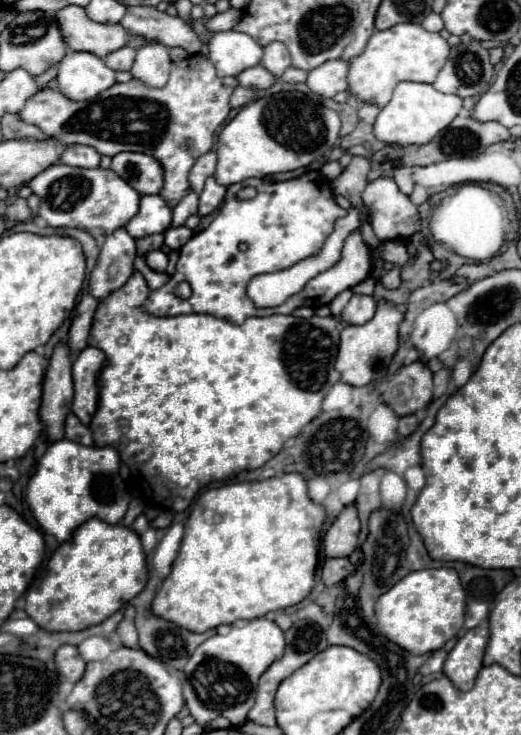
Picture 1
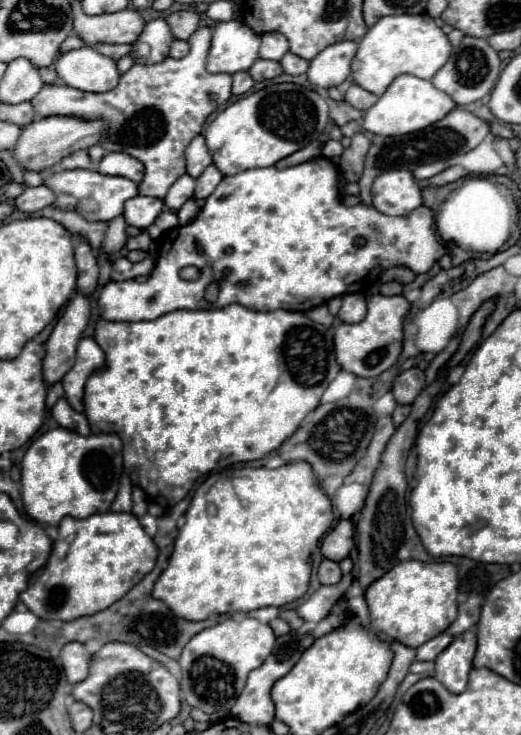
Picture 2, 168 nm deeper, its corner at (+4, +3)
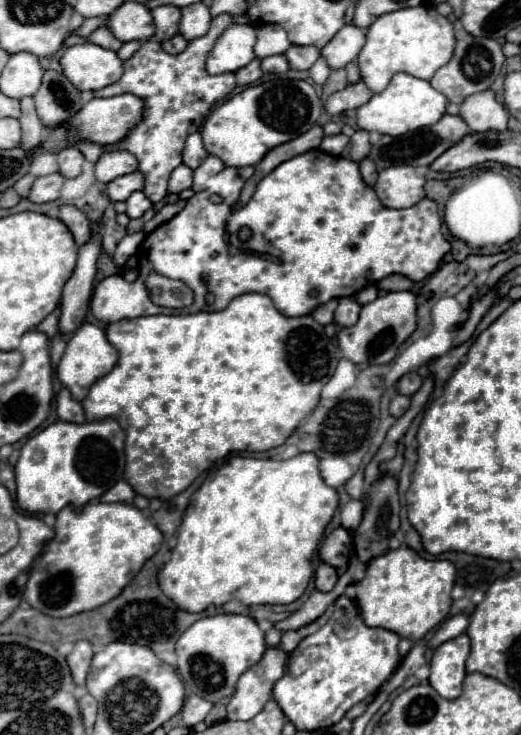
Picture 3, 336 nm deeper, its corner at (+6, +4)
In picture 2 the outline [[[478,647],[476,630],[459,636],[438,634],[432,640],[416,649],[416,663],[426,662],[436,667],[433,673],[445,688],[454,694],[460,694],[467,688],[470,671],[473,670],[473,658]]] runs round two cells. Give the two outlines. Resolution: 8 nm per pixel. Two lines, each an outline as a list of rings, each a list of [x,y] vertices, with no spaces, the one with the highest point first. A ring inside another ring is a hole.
[[[476,630],[453,637],[452,643],[442,650],[433,662],[433,673],[445,688],[454,694],[460,694],[467,688],[470,671],[473,670],[473,658],[478,647]]]
[[[446,633],[438,634],[438,636],[435,636],[432,640],[428,640],[428,642],[425,642],[425,644],[422,644],[422,646],[416,649],[416,663],[419,664],[419,662],[429,660],[428,664],[432,665],[433,662],[437,660],[438,654],[446,649],[446,647],[452,643],[452,640],[453,637]]]

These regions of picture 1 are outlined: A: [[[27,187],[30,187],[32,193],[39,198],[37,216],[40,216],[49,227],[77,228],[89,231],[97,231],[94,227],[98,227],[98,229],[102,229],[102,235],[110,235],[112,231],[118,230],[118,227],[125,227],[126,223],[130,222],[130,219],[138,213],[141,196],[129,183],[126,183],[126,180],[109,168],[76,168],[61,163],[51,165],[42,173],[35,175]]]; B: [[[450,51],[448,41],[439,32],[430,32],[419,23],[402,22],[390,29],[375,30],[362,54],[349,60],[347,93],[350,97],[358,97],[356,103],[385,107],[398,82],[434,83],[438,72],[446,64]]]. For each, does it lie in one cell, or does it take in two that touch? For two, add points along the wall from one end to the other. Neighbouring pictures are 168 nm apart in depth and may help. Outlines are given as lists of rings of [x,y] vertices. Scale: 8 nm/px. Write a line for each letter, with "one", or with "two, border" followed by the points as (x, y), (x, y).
A: one
B: one

